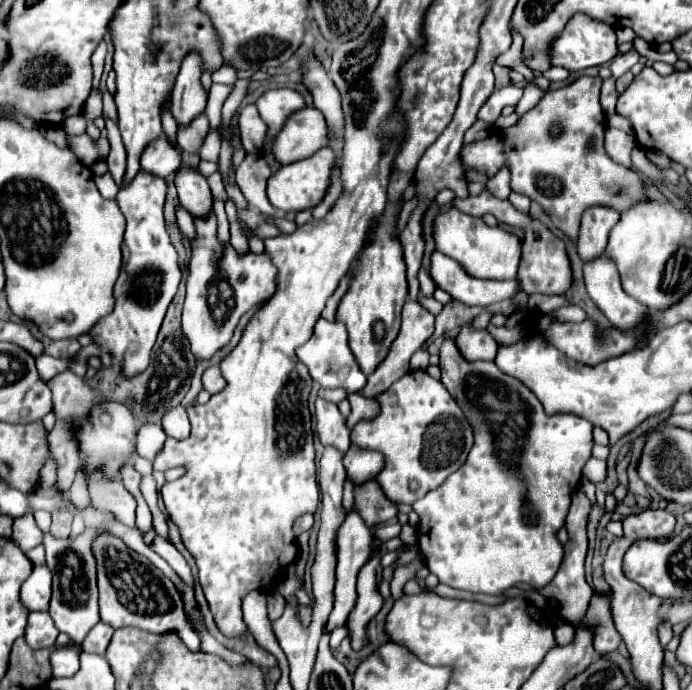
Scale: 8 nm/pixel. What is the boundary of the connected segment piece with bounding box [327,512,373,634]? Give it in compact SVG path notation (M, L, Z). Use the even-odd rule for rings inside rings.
M351 512L347 514L347 520L343 522L343 530L339 532L339 552L337 552L337 584L335 584L335 608L329 616L327 622L327 634L331 634L337 626L343 626L347 622L347 616L355 608L357 602L357 592L355 592L355 582L357 582L357 572L359 568L371 558L373 554L373 534L371 530L363 524L359 514Z

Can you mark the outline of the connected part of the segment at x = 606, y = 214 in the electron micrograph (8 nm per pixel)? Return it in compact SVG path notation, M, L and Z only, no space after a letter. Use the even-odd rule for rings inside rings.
M591 206L583 212L577 238L577 250L581 260L591 260L605 252L609 232L617 224L617 220L619 212L609 206Z

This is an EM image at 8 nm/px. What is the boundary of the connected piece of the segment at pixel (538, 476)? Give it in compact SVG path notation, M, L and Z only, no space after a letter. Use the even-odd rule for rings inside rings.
M469 324L461 328L455 340L443 342L441 362L461 364L457 372L453 372L453 366L443 366L441 382L473 426L475 444L467 462L455 474L413 504L413 510L419 514L417 542L425 566L447 586L483 594L501 594L515 584L547 586L555 578L563 562L563 544L557 540L557 530L565 526L571 496L581 482L581 470L593 450L591 422L575 414L545 414L535 394L523 382L503 374L495 362L477 362L493 360L497 348L499 344L487 330L473 330Z

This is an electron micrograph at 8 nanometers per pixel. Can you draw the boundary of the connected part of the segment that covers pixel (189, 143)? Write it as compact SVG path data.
M201 114L201 116L195 118L195 122L191 122L189 126L179 126L177 142L179 142L179 146L181 146L183 150L187 150L187 152L199 150L203 138L207 136L207 130L209 130L209 122L207 122L207 118Z

